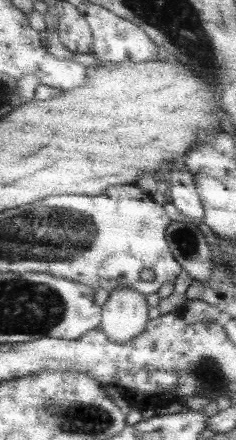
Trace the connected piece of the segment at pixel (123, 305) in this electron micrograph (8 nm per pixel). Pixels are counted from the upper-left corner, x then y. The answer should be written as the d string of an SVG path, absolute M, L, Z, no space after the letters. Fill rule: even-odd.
M130 289L116 290L110 294L110 300L103 306L99 329L112 342L130 342L138 334L142 334L146 324L150 322L148 310L150 307L144 294Z

